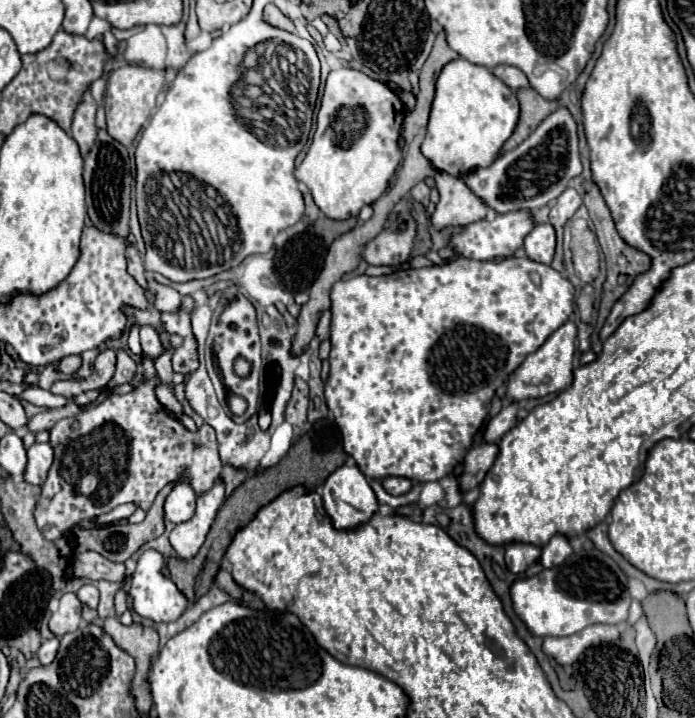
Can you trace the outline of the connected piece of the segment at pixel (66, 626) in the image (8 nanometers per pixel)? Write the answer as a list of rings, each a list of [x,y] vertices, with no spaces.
[[[64,593],[58,611],[50,619],[50,631],[56,637],[72,633],[82,623],[82,603],[74,593]]]

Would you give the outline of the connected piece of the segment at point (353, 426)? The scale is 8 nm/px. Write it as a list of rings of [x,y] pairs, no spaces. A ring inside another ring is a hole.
[[[458,257],[444,265],[432,265],[424,269],[404,269],[394,271],[382,277],[366,277],[358,275],[352,279],[342,279],[332,289],[332,351],[330,351],[330,377],[326,381],[326,403],[334,413],[336,425],[342,431],[344,451],[356,461],[358,469],[368,479],[386,479],[386,477],[406,477],[412,481],[438,481],[444,475],[452,473],[454,465],[462,461],[468,447],[472,445],[474,435],[486,421],[490,401],[496,389],[506,383],[508,375],[524,361],[526,355],[534,353],[550,333],[554,333],[560,325],[564,325],[574,313],[576,291],[574,285],[554,271],[550,265],[532,261],[528,257],[506,257],[502,261],[474,261],[466,257]],[[526,323],[534,325],[534,331],[526,331]]]

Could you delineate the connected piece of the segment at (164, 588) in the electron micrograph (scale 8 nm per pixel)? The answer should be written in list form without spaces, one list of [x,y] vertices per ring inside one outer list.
[[[146,549],[138,559],[138,567],[132,577],[132,587],[128,591],[128,595],[132,597],[134,611],[144,619],[152,619],[154,623],[176,621],[184,613],[184,609],[188,607],[188,599],[176,589],[174,581],[168,575],[164,575],[164,561],[166,559],[160,551]]]

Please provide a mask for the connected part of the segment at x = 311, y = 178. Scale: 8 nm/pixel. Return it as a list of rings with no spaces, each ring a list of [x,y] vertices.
[[[334,69],[328,73],[312,145],[300,167],[294,171],[294,177],[308,185],[314,203],[330,219],[348,219],[356,217],[364,205],[372,205],[388,185],[388,179],[394,175],[402,153],[398,139],[402,133],[404,105],[388,85],[360,73],[354,69]]]

